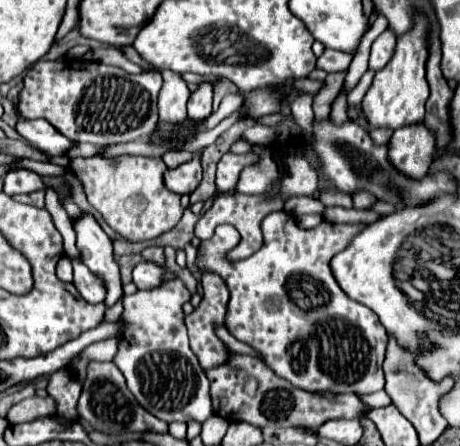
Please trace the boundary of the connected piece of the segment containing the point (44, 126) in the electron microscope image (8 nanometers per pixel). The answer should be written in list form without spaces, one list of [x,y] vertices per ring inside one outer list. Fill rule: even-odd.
[[[28,120],[28,122],[18,122],[16,132],[24,136],[30,144],[38,146],[42,152],[50,156],[64,156],[70,148],[76,146],[70,138],[60,134],[50,122],[46,120]]]

